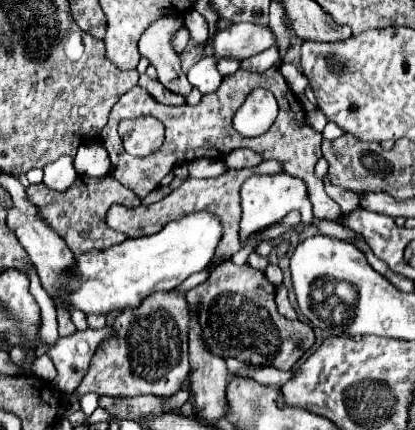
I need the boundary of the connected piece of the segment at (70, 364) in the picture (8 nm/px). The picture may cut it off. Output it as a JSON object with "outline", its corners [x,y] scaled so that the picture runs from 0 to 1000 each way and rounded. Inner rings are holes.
{"outline":[[[253,758],[243,767],[214,763],[157,786],[137,786],[137,795],[113,823],[137,856],[137,879],[128,884],[128,898],[147,921],[171,921],[186,907],[229,814],[263,777],[267,763]]]}

